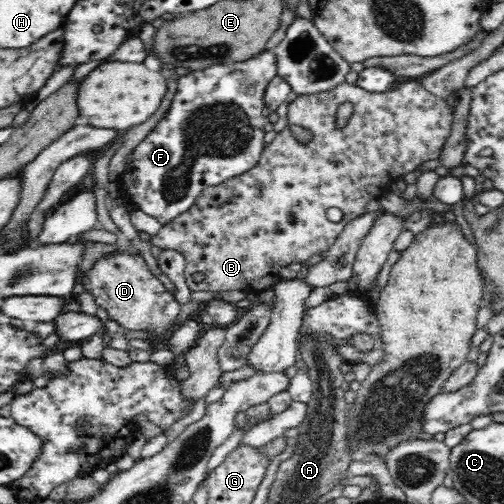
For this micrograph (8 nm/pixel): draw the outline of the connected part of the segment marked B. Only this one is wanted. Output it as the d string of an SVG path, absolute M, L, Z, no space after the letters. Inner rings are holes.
M402 79L396 84L395 88L384 92L366 92L355 84L349 84L344 81L337 84L328 90L317 92L311 95L299 95L295 102L292 102L287 107L287 120L286 126L276 133L276 139L270 144L265 144L262 149L259 161L254 168L243 172L242 174L224 179L224 182L214 185L212 187L204 187L201 194L198 195L196 202L186 212L178 215L172 222L166 223L162 226L159 232L154 235L150 243L154 246L158 246L163 250L174 250L185 258L185 281L189 286L191 292L198 292L200 290L206 290L206 292L230 292L230 290L241 290L245 293L251 292L266 292L267 288L274 289L276 282L279 281L278 272L284 266L288 264L303 264L306 260L314 256L324 256L330 251L334 242L338 240L340 232L346 228L348 222L352 222L354 218L358 216L364 216L366 212L366 205L372 200L377 200L381 195L384 195L388 190L387 187L396 182L398 178L414 172L416 169L420 169L424 162L428 160L436 160L440 158L442 154L442 148L448 140L449 134L452 132L452 124L455 116L455 106L450 106L446 99L442 99L432 94L424 85L415 80ZM350 102L354 105L354 114L350 118L350 121L344 128L336 128L336 113L338 107L345 103ZM290 126L303 126L308 128L313 134L312 140L307 145L299 144L292 133L290 132ZM329 208L339 208L343 212L343 217L339 222L332 222L328 219L326 212ZM194 272L203 272L205 279L201 283L196 283L192 279Z

